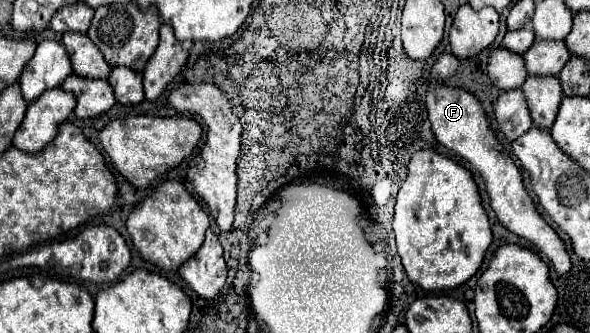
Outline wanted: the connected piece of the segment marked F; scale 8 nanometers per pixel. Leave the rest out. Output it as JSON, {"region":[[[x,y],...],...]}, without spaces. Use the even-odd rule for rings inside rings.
{"region":[[[440,86],[426,94],[426,110],[428,110],[428,118],[432,122],[432,132],[434,132],[436,140],[442,146],[446,146],[448,150],[452,150],[456,156],[470,162],[480,172],[480,176],[486,184],[486,192],[490,196],[490,206],[496,212],[498,222],[504,228],[508,228],[510,232],[518,234],[520,238],[526,238],[542,254],[546,254],[558,276],[566,274],[570,270],[570,258],[564,250],[564,244],[562,244],[560,236],[544,222],[544,218],[534,208],[532,198],[524,190],[520,170],[516,168],[514,160],[508,154],[504,154],[502,144],[496,140],[494,132],[488,126],[488,118],[484,114],[480,102],[462,88]]]}

